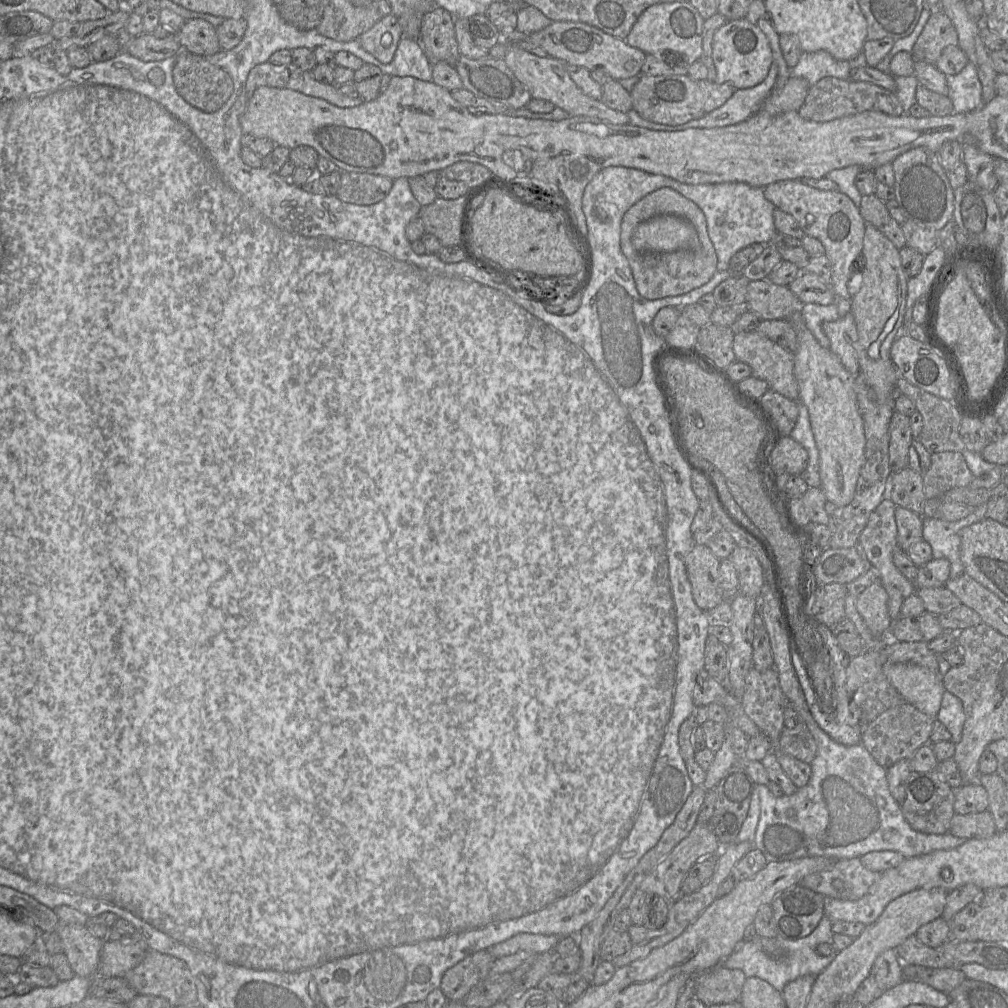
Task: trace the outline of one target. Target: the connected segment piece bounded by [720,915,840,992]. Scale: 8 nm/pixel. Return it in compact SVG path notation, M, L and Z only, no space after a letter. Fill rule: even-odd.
M826 915L822 917L817 927L810 933L808 936L800 939L786 939L781 938L779 940L779 945L784 952L783 956L781 957L774 957L769 954L767 954L762 946L761 943L756 939L755 936L752 937L752 939L744 939L744 941L738 946L733 953L724 959L720 965L725 966L728 969L740 969L744 972L745 976L748 977L758 977L762 980L765 980L770 985L772 985L776 990L782 992L785 985L798 977L804 976L804 975L813 975L817 976L819 975L823 970L826 969L826 967L834 960L836 957L836 954L840 951L837 950L835 945L832 943L831 938L833 936L832 932L832 920L830 920ZM821 943L831 943L834 952L828 956L820 956L816 952L816 947Z

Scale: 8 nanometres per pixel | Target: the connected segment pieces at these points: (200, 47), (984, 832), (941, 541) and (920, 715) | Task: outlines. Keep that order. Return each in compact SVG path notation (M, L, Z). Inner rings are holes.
M202 18L186 20L177 37L182 50L193 54L205 57L221 50L216 27Z
M989 810L977 813L955 813L949 832L959 838L989 838L997 833L993 815Z
M982 504L975 507L967 517L953 522L923 517L923 539L930 544L933 558L944 558L950 562L950 578L957 578L964 574L960 558L959 532L967 526L986 519L986 510L987 504Z
M902 703L882 712L867 727L861 735L861 743L876 760L888 769L901 759L910 759L915 751L930 742L934 720L910 703Z

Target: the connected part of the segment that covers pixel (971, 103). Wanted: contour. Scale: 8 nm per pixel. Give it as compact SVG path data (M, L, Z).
M968 61L960 73L946 75L946 80L955 113L981 109L985 105L982 101L982 85L972 62Z

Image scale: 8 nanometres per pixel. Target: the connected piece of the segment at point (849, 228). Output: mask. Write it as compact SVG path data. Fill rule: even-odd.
M782 180L763 188L764 197L777 209L790 214L805 235L818 239L824 246L825 255L832 265L830 287L836 298L851 300L858 289L859 280L854 279L859 268L863 269L863 239L866 222L852 199L839 190L819 190L800 180ZM807 214L814 216L814 222L808 224Z

